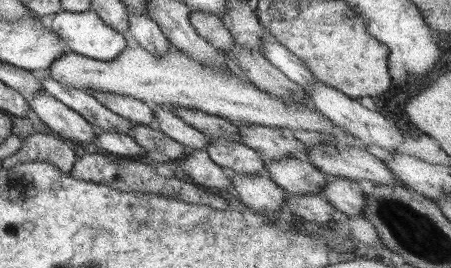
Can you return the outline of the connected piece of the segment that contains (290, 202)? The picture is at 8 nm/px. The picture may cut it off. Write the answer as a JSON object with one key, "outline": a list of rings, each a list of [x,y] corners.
{"outline":[[[287,194],[285,204],[293,214],[303,217],[305,221],[315,221],[322,225],[333,218],[333,206],[322,194]]]}

